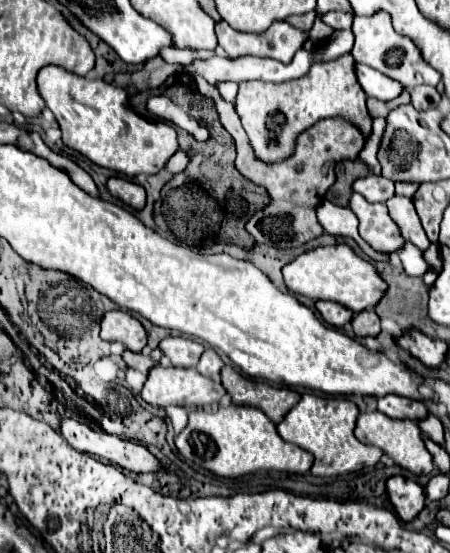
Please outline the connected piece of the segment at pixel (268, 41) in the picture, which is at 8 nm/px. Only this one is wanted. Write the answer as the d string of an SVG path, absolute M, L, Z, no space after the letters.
M224 20L216 22L218 46L224 48L228 58L238 56L262 56L274 58L278 62L290 62L292 56L310 38L308 32L300 32L288 22L274 22L264 34L244 34L232 30Z

